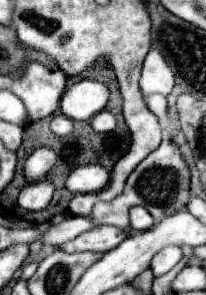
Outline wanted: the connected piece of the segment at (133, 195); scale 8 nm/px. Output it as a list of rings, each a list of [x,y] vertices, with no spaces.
[[[163,142],[143,162],[137,164],[137,168],[127,178],[123,192],[115,200],[111,200],[111,202],[95,204],[91,216],[95,216],[101,224],[127,226],[127,222],[129,222],[129,218],[127,218],[129,208],[139,204],[139,206],[145,206],[151,212],[151,216],[159,222],[159,218],[165,216],[165,212],[183,210],[187,200],[189,200],[189,168],[187,168],[185,160],[181,158],[179,148],[173,142]]]

